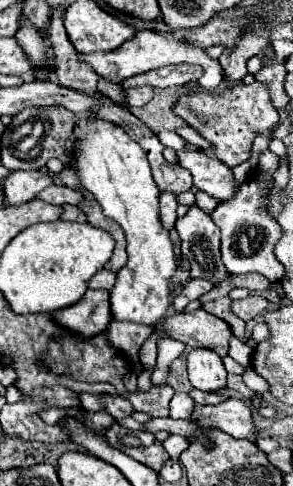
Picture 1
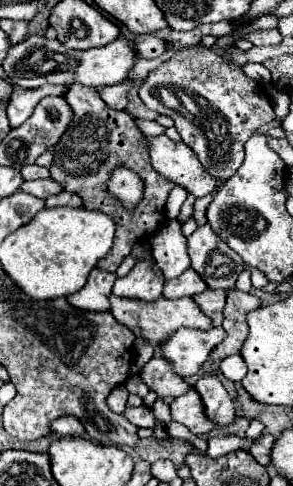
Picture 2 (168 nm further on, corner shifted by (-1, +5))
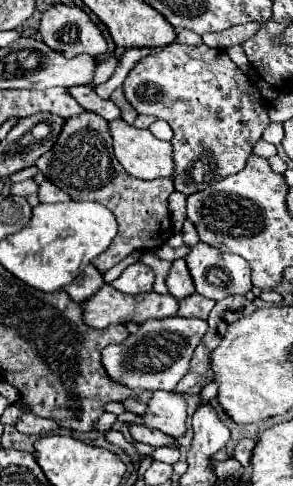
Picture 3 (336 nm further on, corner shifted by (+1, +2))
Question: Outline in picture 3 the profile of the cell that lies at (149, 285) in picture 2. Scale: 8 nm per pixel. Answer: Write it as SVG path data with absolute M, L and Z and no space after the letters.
M136 262L130 264L120 278L110 282L112 288L116 288L122 294L142 294L142 292L152 292L154 286L154 272L150 266Z

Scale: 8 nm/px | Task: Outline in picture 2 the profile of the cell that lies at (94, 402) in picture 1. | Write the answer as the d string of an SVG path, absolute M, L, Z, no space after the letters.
M116 387L110 397L108 397L108 407L114 411L114 413L124 413L126 409L126 397L128 397L128 391L126 387Z

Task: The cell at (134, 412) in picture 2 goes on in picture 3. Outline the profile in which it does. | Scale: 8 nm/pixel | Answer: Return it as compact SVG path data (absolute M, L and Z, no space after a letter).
M130 424L130 434L134 440L138 442L144 442L144 444L150 444L150 446L166 446L172 442L170 436L164 436L164 432L156 432L152 428L146 428L144 424Z

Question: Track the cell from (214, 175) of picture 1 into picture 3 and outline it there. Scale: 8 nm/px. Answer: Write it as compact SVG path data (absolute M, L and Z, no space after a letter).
M124 120L110 122L110 132L114 138L114 154L124 166L124 170L140 180L156 180L156 178L172 178L174 176L174 158L172 158L172 144L154 138L150 130L138 130Z

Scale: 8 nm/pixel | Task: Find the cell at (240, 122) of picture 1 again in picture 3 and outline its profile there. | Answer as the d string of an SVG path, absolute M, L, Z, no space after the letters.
M174 42L162 48L156 56L140 60L124 80L124 94L140 114L154 114L170 124L174 132L172 146L176 160L174 186L186 196L210 188L218 180L240 172L252 152L252 146L270 124L268 104L260 96L258 86L250 82L250 78L228 58L226 50L208 48L206 44L188 46Z

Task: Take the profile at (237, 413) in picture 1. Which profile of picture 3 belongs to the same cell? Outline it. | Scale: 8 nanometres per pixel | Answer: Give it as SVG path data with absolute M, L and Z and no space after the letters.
M154 392L152 400L148 402L146 420L148 428L158 428L168 436L184 436L188 420L188 402L186 394L182 392Z

